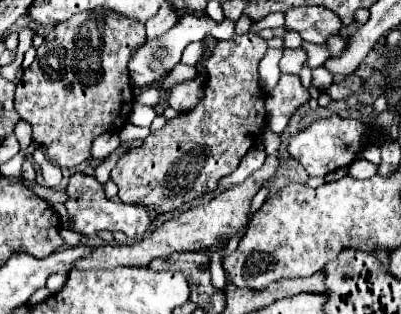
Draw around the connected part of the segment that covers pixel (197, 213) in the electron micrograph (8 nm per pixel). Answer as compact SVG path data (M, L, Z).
M267 128L267 130L263 130L261 140L263 140L263 146L267 150L267 160L265 160L263 168L257 170L255 174L251 174L243 184L237 184L237 186L221 192L219 196L215 196L207 204L189 208L181 216L163 222L161 226L155 228L155 232L151 232L149 236L141 238L135 244L99 246L87 258L79 258L79 262L73 268L77 268L77 270L111 270L117 266L147 266L151 260L161 258L161 256L169 256L173 252L197 252L197 250L205 250L211 246L223 246L233 234L237 234L243 226L247 226L247 212L251 206L251 198L261 188L261 182L267 180L269 176L273 176L277 166L279 166L279 162L277 162L277 148L281 144L279 134L275 134L271 128Z

